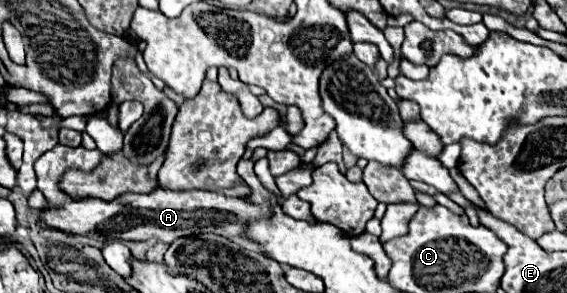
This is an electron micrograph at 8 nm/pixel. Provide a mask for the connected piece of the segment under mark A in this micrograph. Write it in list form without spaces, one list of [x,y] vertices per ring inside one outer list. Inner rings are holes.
[[[56,145],[54,149],[46,151],[34,165],[36,177],[38,177],[38,189],[48,197],[48,203],[52,209],[44,209],[42,217],[44,223],[48,223],[54,229],[74,233],[74,235],[86,235],[96,241],[110,241],[110,239],[122,239],[122,241],[144,241],[144,239],[158,239],[164,243],[172,243],[180,237],[196,237],[202,233],[216,233],[222,237],[236,237],[244,233],[244,225],[250,219],[260,219],[270,213],[272,205],[276,203],[276,197],[272,197],[260,183],[254,173],[254,161],[242,159],[238,163],[238,175],[242,181],[252,189],[250,203],[244,199],[230,199],[222,193],[214,191],[164,191],[156,189],[156,193],[150,195],[134,195],[128,193],[128,197],[118,197],[116,201],[68,201],[64,193],[60,193],[60,177],[66,169],[82,169],[92,171],[100,163],[102,153],[98,149],[84,149],[84,147],[64,147]]]

